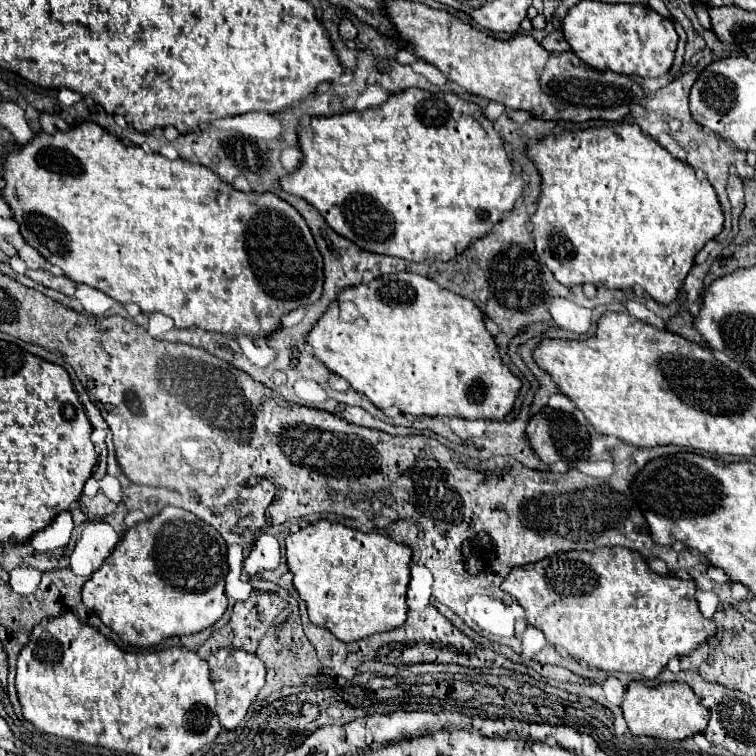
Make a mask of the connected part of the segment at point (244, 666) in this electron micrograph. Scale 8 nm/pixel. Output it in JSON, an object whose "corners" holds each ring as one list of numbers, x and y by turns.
{"corners":[[219,648,211,660,209,660,209,672,211,672,211,682,217,690,217,716,219,724,225,730,235,730,243,716,247,714,249,704,255,700,259,690,265,684,265,664,255,656,239,648]]}

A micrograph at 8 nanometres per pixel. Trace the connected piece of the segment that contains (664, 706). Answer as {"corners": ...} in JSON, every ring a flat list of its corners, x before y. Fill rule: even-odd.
{"corners":[[633,680,627,686,621,708,627,720,627,726,635,736,643,734,643,736,653,736,661,740,683,740,697,732,703,732,709,722,709,710,701,704,695,692,683,682,667,682,661,686,649,688,643,682]]}

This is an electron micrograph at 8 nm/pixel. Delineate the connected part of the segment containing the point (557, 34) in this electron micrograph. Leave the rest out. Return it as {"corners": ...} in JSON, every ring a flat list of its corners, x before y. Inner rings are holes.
{"corners":[[555,30,549,36,545,36,541,44,549,52,565,52,565,50,569,50,569,44,567,44,567,40,565,40,565,36,563,36,561,30]]}

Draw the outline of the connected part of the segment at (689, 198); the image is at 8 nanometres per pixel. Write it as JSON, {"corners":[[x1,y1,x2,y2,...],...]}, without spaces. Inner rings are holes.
{"corners":[[619,122,617,128,609,128,609,126,601,126,601,128,587,128,587,130,569,130,557,136,547,136,545,140,539,142,531,142,527,148,527,156,535,162,541,178,543,178,543,186,541,186,541,196,537,202,537,210,531,216,531,224,533,224,533,236,535,236,535,250,539,254,539,260,555,274,555,278,565,284,565,286,577,286,577,284,593,284,597,288,609,288,609,290,617,290,617,288,633,288,639,286,645,290,647,296,651,296,655,302,659,304,671,304,679,292,679,288,683,286,685,276,689,274,689,270,695,264,695,254,705,246,707,240,713,240,721,230,723,230,723,208,717,200,717,194,713,190,713,186,707,180,699,180,695,170,687,164,683,164,681,160,673,158,665,148,661,148,651,136,647,136,645,132,641,132,641,128,637,124,629,124,629,122]]}

